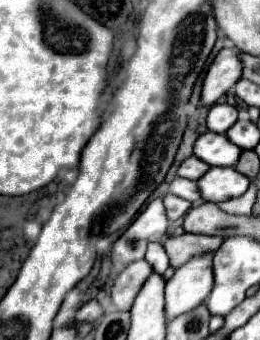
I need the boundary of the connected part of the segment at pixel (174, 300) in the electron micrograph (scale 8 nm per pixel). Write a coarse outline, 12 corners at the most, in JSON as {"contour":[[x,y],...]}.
{"contour":[[213,253],[193,257],[165,287],[167,321],[213,289]]}

